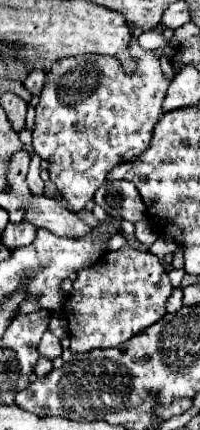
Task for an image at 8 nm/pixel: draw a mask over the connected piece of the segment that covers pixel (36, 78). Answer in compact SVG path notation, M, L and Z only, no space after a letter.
M35 70L23 80L23 86L31 92L31 96L39 96L41 90L43 90L43 82L45 82L45 72Z

